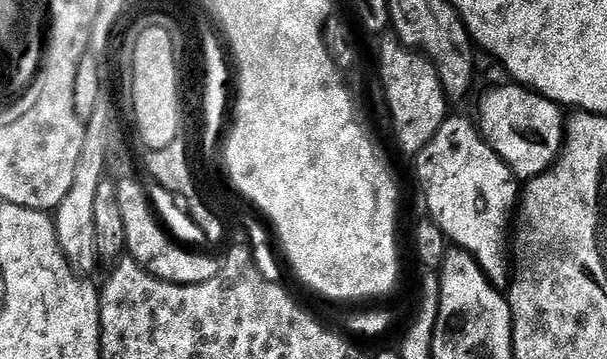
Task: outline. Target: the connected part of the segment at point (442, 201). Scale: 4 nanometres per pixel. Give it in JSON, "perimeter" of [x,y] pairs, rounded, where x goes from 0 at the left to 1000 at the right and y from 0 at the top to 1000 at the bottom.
{"perimeter":[[[778,323],[735,326],[717,387],[710,387],[710,398],[703,398],[703,409],[685,429],[684,448],[687,493],[694,501],[695,532],[700,535],[700,571],[707,579],[705,602],[755,696],[773,705],[786,724],[789,744],[814,794],[837,797],[842,780],[842,618],[855,571],[855,496],[799,396],[784,334]]]}

